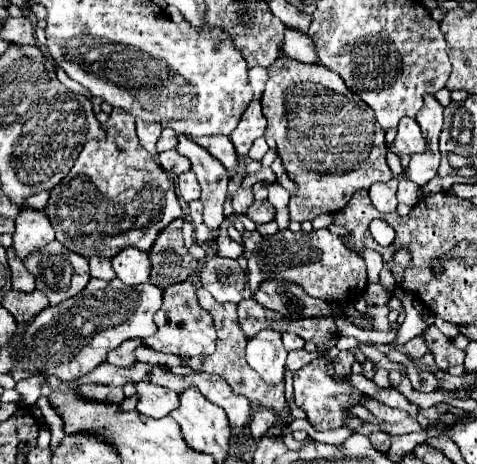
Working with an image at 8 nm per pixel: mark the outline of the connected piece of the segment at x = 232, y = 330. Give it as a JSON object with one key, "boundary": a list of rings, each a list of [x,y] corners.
{"boundary":[[[202,287],[196,291],[196,297],[198,297],[198,305],[202,305],[210,313],[210,317],[214,321],[214,327],[216,327],[216,333],[218,333],[218,337],[216,337],[216,351],[212,355],[206,355],[206,357],[192,357],[192,359],[184,357],[182,365],[190,367],[190,369],[196,369],[196,371],[204,371],[208,375],[218,375],[218,377],[226,379],[230,389],[234,393],[244,395],[250,403],[258,403],[260,407],[268,407],[272,411],[282,411],[286,407],[284,383],[278,383],[278,385],[264,383],[260,379],[260,375],[254,369],[250,369],[250,365],[244,359],[244,349],[246,349],[246,343],[248,343],[248,337],[240,329],[238,313],[236,313],[236,303],[218,303]]]}

